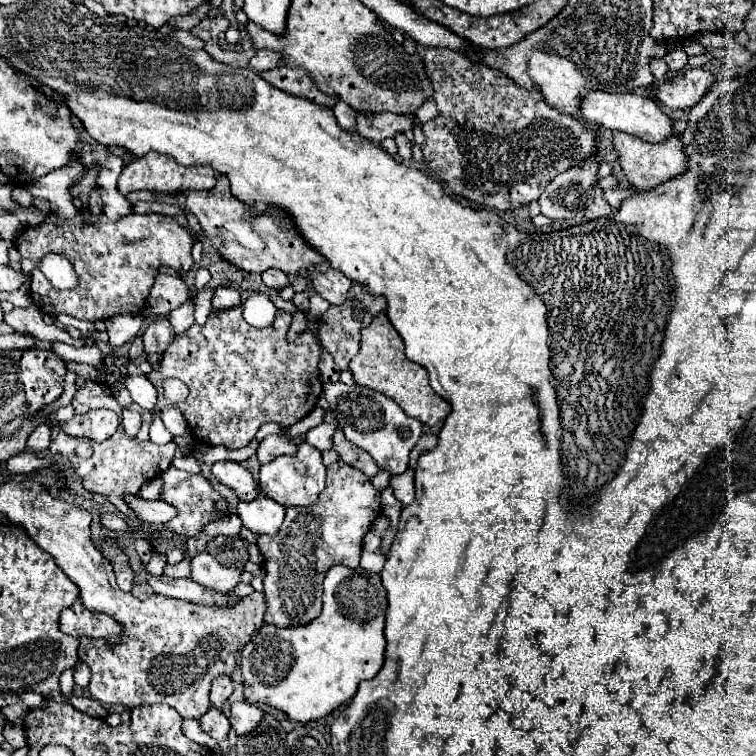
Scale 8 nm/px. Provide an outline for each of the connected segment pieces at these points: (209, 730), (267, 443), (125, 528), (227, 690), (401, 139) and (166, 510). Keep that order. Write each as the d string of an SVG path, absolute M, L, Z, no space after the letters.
M210 708L202 718L200 718L200 726L202 730L214 738L216 742L224 742L228 732L230 732L230 722L228 718L224 716L224 712L216 710L216 708Z
M272 434L260 442L256 458L258 458L258 464L268 464L270 460L274 460L280 454L294 454L294 452L296 452L294 442L282 438L280 434Z
M102 514L102 524L104 524L108 530L114 530L114 532L124 534L124 536L132 532L132 528L126 524L126 520L120 518L120 516L114 516L114 514Z
M228 676L216 678L216 680L212 682L212 696L210 696L210 700L212 700L212 704L214 704L216 708L222 708L222 702L224 702L230 694L232 694L232 680L230 680Z
M402 132L396 134L394 140L396 140L396 146L398 146L398 150L400 150L400 158L402 158L402 160L410 160L410 158L412 158L412 144L410 144L410 140L408 140Z
M130 496L130 504L134 506L134 510L138 510L138 514L142 516L144 522L152 522L152 524L162 524L162 522L170 522L178 516L178 510L164 502L164 500L138 500Z

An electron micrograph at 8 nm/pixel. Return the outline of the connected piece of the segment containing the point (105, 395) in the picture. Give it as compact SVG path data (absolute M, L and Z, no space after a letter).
M88 380L84 386L76 386L72 406L74 406L76 414L104 406L104 408L114 410L118 416L122 416L122 408L118 406L116 398L112 396L112 388L108 384L102 384L102 382Z

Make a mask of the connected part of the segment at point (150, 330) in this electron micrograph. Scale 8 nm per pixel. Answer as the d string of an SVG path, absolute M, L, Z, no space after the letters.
M166 318L152 320L146 328L146 332L142 334L144 352L146 354L164 354L164 350L172 344L172 338L174 338L174 330Z

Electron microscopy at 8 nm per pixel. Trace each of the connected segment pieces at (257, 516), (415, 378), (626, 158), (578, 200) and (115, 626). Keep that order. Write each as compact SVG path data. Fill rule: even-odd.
M260 494L256 502L240 502L236 508L242 524L256 534L276 534L284 522L286 506L276 504L272 498Z
M380 312L374 322L362 330L362 344L356 358L350 362L352 376L356 372L368 372L368 388L378 390L392 398L408 416L418 418L426 426L436 426L450 414L450 404L432 390L428 382L428 372L420 364L414 364L404 354L404 342L396 328L390 324L386 312Z
M614 132L614 150L618 154L618 160L620 160L620 166L622 166L626 180L632 186L636 186L638 190L658 186L658 184L662 184L662 182L666 182L686 170L686 156L682 152L682 142L678 136L668 138L668 142L650 144L650 142L640 142L640 138L632 138L630 134Z
M600 154L594 156L592 160L586 160L580 166L572 166L570 170L558 174L544 188L544 194L538 198L540 212L544 216L548 216L550 220L560 220L560 218L568 218L568 220L584 220L584 218L586 220L596 220L596 218L602 218L602 216L610 216L612 208L602 198L602 190L596 186L596 182L598 182L598 178L596 178L598 162L600 162Z
M80 600L74 602L72 608L66 608L60 614L60 630L72 636L92 636L92 638L110 638L120 634L122 626L102 614L94 614Z

